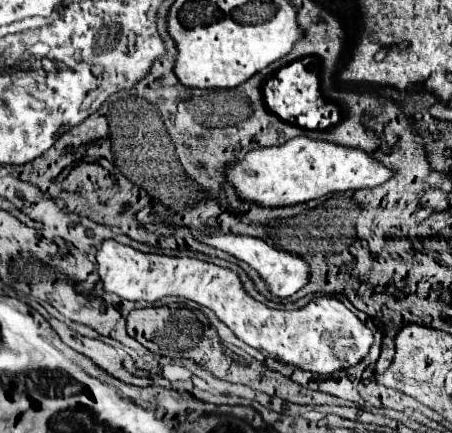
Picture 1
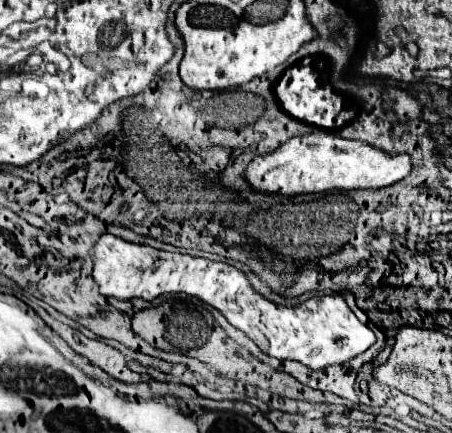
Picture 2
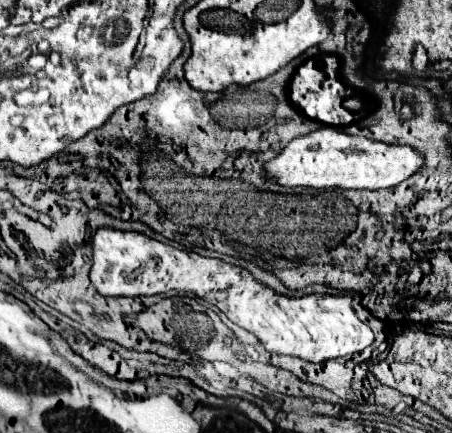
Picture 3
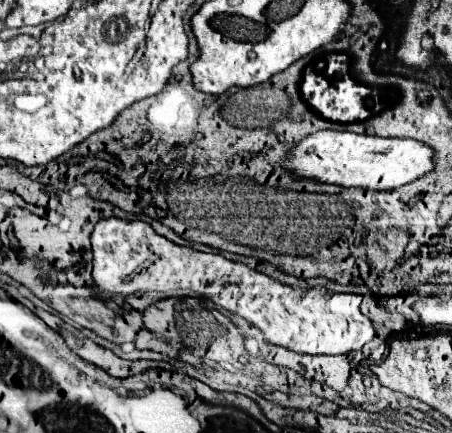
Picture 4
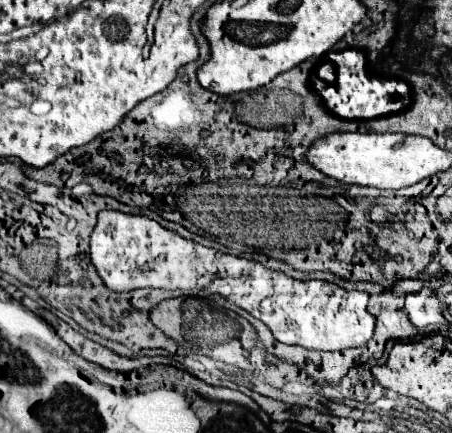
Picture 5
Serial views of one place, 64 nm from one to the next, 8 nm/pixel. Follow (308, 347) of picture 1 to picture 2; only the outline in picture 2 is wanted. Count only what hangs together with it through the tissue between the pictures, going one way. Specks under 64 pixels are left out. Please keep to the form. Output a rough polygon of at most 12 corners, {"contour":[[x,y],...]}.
{"contour":[[94,244],[104,296],[218,308],[262,352],[320,370],[374,332],[342,296],[278,306],[226,262]]}

